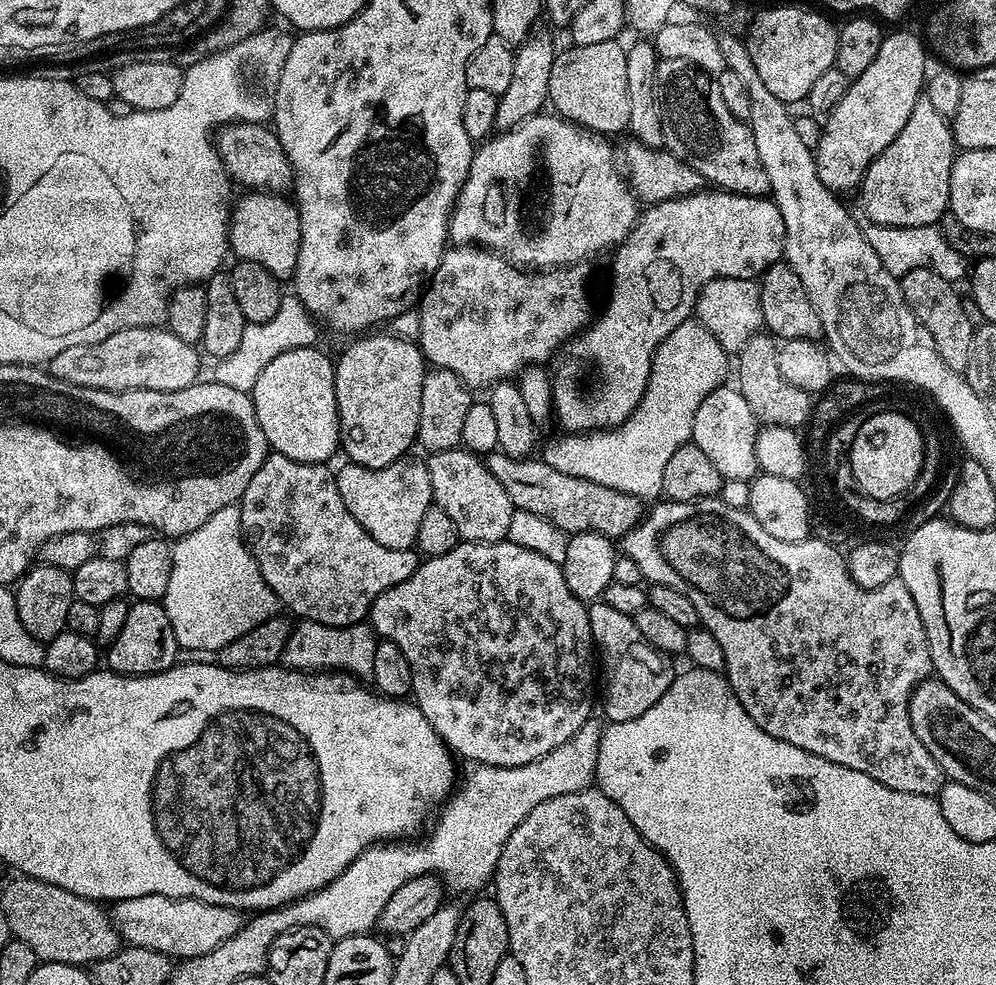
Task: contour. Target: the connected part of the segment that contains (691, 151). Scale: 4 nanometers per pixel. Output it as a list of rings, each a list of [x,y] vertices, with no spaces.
[[[661,60],[656,87],[664,148],[682,162],[694,166],[694,170],[717,189],[743,196],[768,196],[766,171],[754,146],[754,134],[745,121],[730,114],[715,79],[704,70],[688,60]]]

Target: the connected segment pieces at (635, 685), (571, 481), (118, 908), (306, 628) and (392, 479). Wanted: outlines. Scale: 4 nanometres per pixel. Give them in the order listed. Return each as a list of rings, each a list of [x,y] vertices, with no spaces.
[[[603,602],[589,603],[587,609],[592,643],[598,653],[599,667],[602,669],[603,719],[617,724],[642,718],[642,714],[646,714],[646,710],[650,710],[650,706],[654,706],[654,702],[658,702],[658,698],[662,698],[662,694],[666,694],[672,684],[673,661],[654,646],[650,646],[646,638],[642,638],[633,617],[622,614],[614,610],[614,606]]]
[[[494,451],[485,457],[485,464],[502,488],[509,495],[517,510],[536,514],[559,528],[567,535],[580,532],[601,533],[611,540],[627,536],[640,524],[646,514],[645,501],[636,495],[601,486],[589,479],[574,478],[552,466],[547,466],[540,458],[512,459],[502,451]]]
[[[146,894],[142,898],[115,901],[111,905],[110,915],[112,925],[116,927],[116,932],[125,945],[146,950],[158,950],[169,958],[180,956],[181,961],[192,960],[195,956],[202,954],[210,954],[210,950],[214,950],[214,946],[222,946],[222,942],[226,942],[226,938],[236,934],[245,921],[245,917],[235,908],[214,906],[190,898],[170,898],[162,894]]]
[[[300,620],[286,638],[280,655],[280,664],[295,668],[297,672],[326,672],[335,670],[357,678],[371,677],[374,670],[374,650],[378,637],[371,623],[361,622],[350,626],[322,626],[313,620]]]
[[[401,458],[381,468],[344,462],[334,472],[338,494],[342,494],[346,510],[354,514],[354,522],[358,522],[358,526],[362,526],[374,542],[390,546],[390,550],[406,550],[415,545],[422,514],[426,514],[426,510],[434,504],[427,463],[423,459],[408,459]]]

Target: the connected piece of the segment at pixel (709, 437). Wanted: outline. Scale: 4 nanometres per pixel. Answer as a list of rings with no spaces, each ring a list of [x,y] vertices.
[[[721,386],[715,388],[698,406],[698,414],[694,414],[694,430],[692,431],[691,443],[703,450],[706,458],[714,462],[718,474],[725,481],[744,480],[748,482],[757,475],[756,467],[756,433],[758,421],[754,410],[742,398],[739,387]]]

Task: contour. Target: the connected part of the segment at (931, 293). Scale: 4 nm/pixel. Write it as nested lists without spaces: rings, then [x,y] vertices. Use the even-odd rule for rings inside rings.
[[[921,268],[910,270],[910,274],[899,277],[899,281],[902,298],[916,315],[916,321],[927,330],[930,338],[934,338],[934,346],[942,362],[946,362],[950,370],[961,374],[967,373],[974,323],[972,324],[959,294],[956,293],[957,285],[953,281],[942,278],[942,274],[934,274],[934,270]]]

